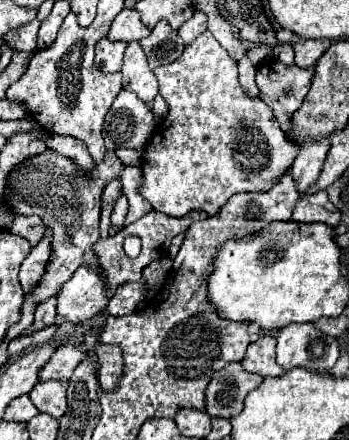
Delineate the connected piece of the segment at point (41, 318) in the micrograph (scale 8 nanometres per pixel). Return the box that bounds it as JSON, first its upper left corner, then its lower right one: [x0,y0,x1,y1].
[21,297,57,335]

